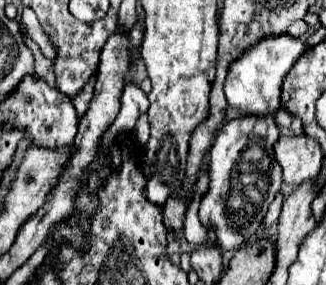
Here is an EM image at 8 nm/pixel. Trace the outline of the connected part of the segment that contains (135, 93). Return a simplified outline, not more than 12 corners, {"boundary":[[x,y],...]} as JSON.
{"boundary":[[134,83],[122,93],[122,109],[101,143],[110,155],[109,142],[120,131],[132,131],[148,97]]}

